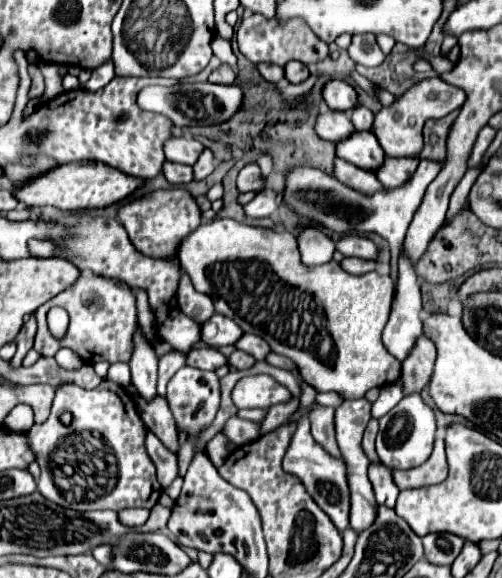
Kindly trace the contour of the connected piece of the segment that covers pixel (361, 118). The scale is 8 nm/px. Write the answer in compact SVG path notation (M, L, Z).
M355 106L351 110L351 122L353 122L357 132L371 130L371 126L373 126L373 112L369 108L365 108L365 106Z

